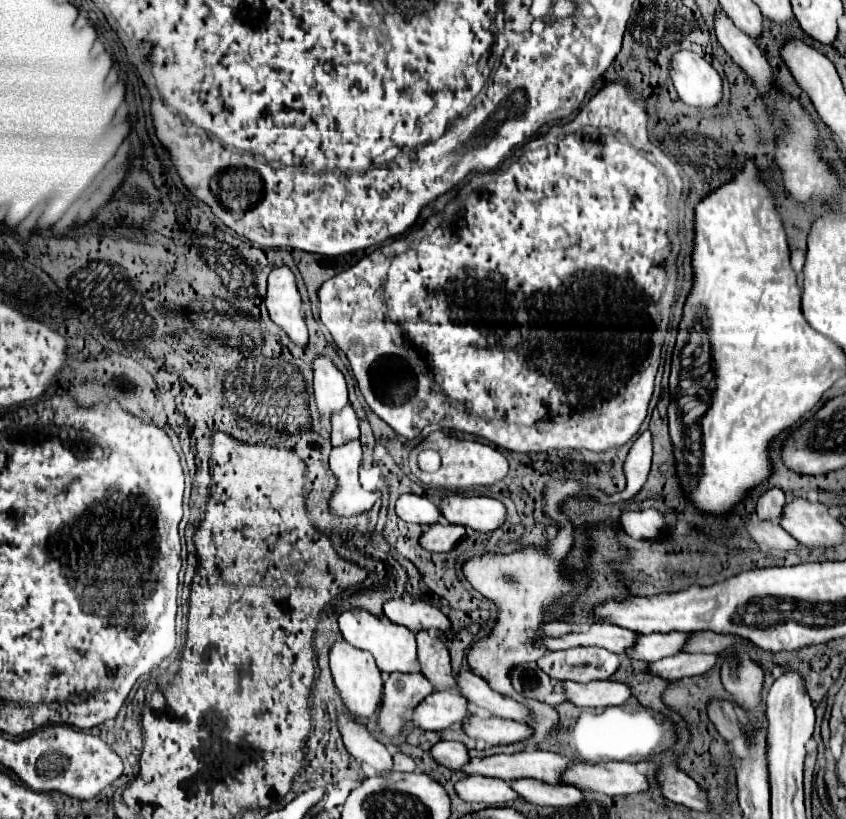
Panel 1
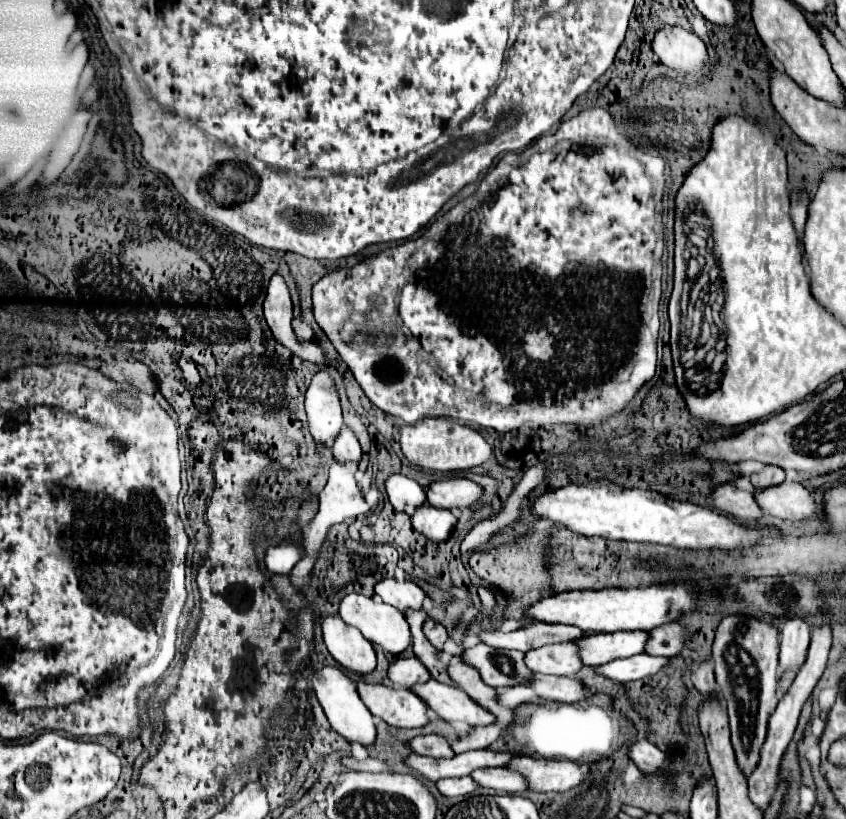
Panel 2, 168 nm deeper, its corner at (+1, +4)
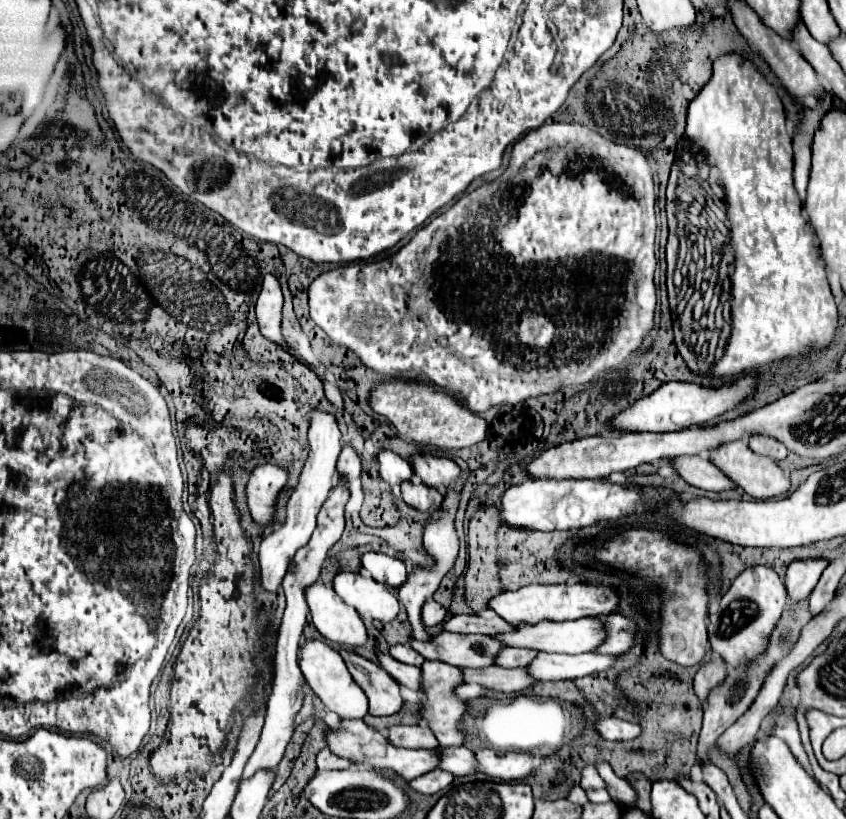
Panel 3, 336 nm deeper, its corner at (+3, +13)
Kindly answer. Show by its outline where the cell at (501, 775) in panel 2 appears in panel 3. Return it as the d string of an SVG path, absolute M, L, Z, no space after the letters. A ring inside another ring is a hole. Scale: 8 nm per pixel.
M439 747L443 751L443 763L439 763L441 769L451 771L453 775L475 775L479 773L479 765L475 759L475 753L467 747Z

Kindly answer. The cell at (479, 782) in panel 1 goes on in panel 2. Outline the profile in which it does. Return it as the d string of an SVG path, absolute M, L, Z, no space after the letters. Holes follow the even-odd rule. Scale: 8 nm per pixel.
M469 776L443 778L443 780L437 782L437 790L447 798L451 798L451 796L467 796L467 794L473 794L477 790L477 784Z

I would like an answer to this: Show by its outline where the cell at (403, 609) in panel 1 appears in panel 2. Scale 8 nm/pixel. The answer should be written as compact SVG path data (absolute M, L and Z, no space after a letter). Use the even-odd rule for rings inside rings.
M385 578L379 580L375 584L375 594L381 596L383 602L399 608L401 612L405 612L407 608L415 608L419 610L423 606L423 598L425 592L411 580L395 580L395 578Z

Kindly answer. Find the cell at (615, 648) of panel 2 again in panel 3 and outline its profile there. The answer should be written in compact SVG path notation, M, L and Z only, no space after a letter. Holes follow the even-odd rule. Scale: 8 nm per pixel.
M577 619L577 621L563 621L563 623L551 623L551 621L541 621L535 625L521 625L519 631L511 635L495 635L497 639L503 639L507 647L527 647L527 649L537 649L545 653L565 653L565 655L579 655L579 653L589 653L595 651L603 641L607 639L607 629L601 619Z

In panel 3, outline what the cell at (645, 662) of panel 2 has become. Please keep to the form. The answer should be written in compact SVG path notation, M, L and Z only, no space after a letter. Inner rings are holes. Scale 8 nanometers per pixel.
M539 653L531 669L531 675L537 681L561 681L561 679L577 679L585 675L593 675L605 671L615 665L619 655L557 655L557 653Z

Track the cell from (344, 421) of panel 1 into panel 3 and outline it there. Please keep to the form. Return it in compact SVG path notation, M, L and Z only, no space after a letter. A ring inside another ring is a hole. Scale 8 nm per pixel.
M345 445L341 449L341 455L337 459L337 471L341 475L345 475L347 483L351 483L351 479L359 477L359 473L361 473L361 459L359 459L357 451L351 445Z

